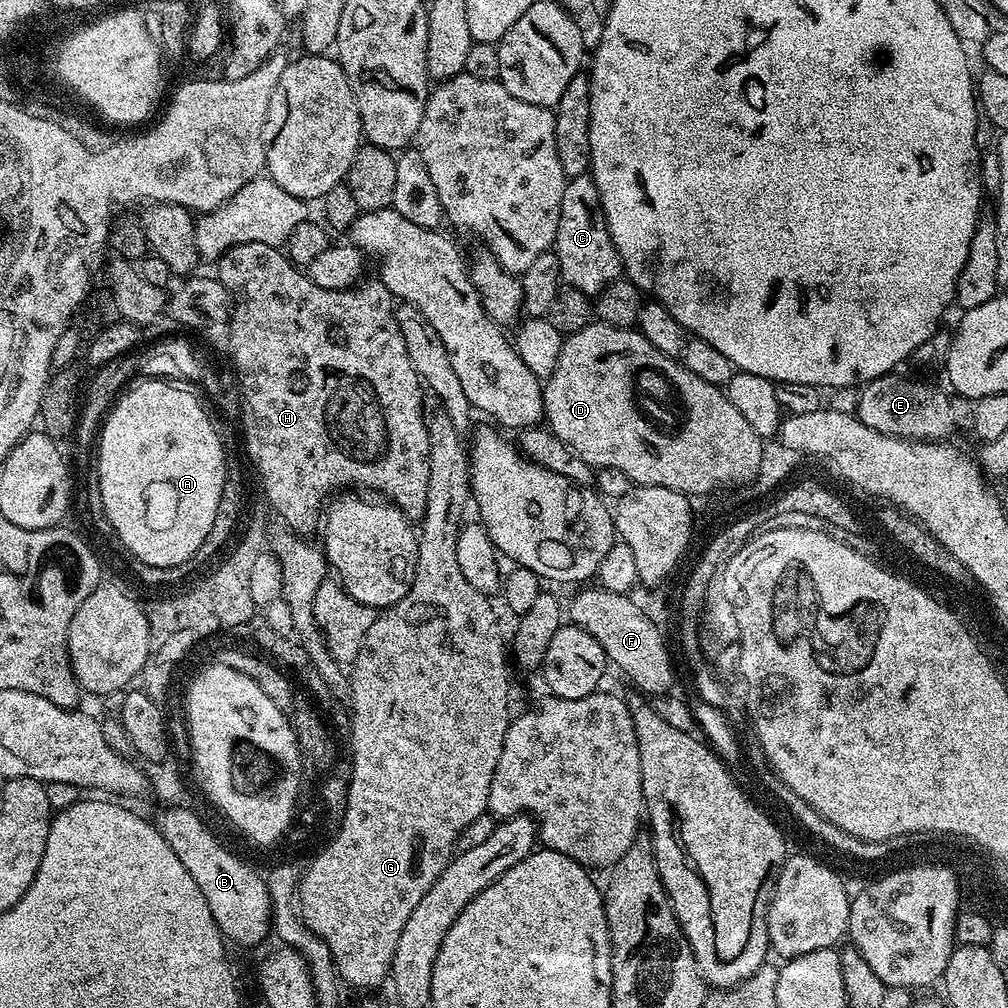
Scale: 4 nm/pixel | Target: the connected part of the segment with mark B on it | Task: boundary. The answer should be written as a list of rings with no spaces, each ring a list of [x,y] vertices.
[[[162,809],[155,815],[157,830],[162,834],[162,838],[166,838],[166,842],[170,842],[170,850],[178,854],[178,862],[182,862],[186,870],[190,870],[190,878],[198,882],[198,890],[202,890],[202,898],[206,898],[206,906],[210,906],[210,914],[214,914],[214,922],[224,935],[225,941],[232,943],[233,940],[236,944],[245,944],[246,947],[252,948],[270,936],[267,916],[271,904],[256,876],[222,851],[188,812]]]

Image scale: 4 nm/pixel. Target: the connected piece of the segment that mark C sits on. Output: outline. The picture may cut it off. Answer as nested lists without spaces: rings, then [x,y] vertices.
[[[591,175],[574,176],[565,183],[554,251],[561,281],[567,287],[582,290],[582,294],[593,298],[624,272],[624,263],[620,261],[618,250],[608,233],[604,212],[600,208],[598,186],[592,181]]]

